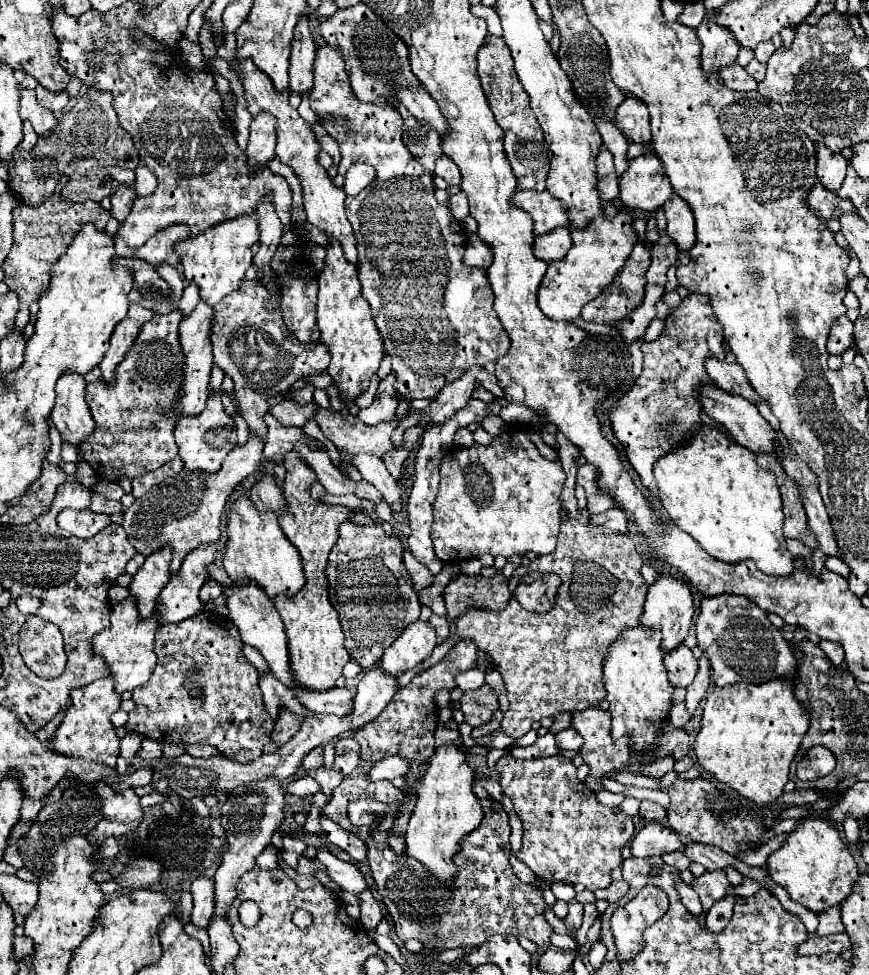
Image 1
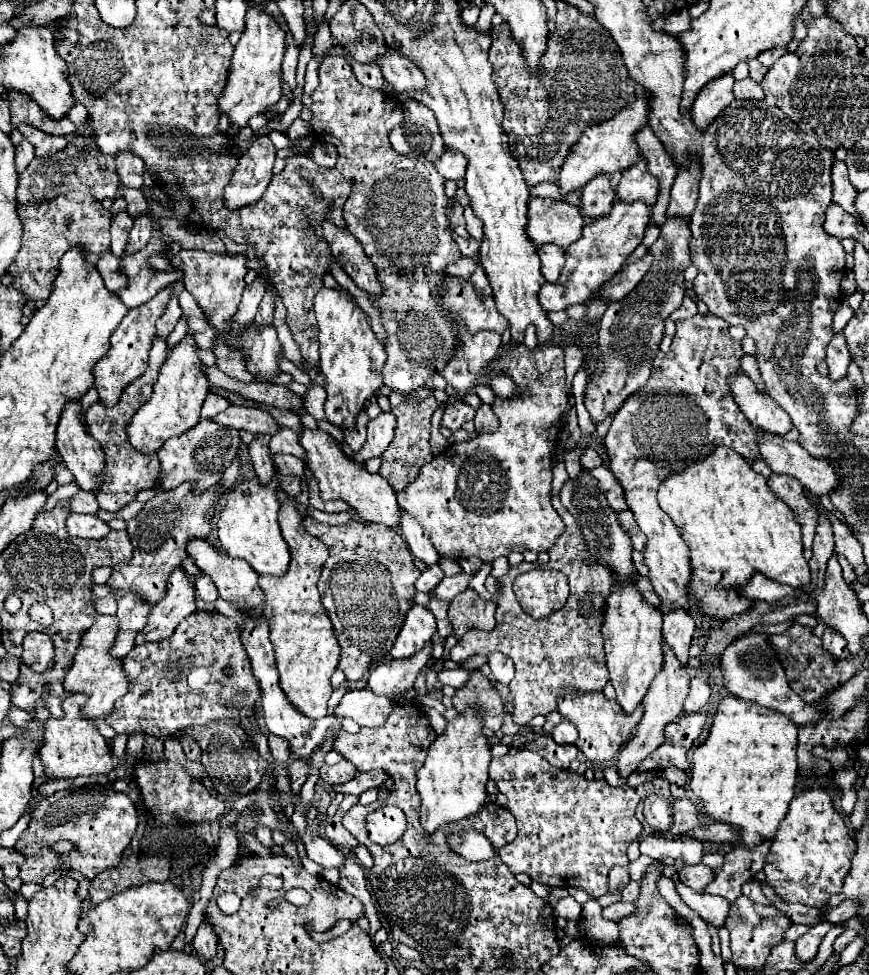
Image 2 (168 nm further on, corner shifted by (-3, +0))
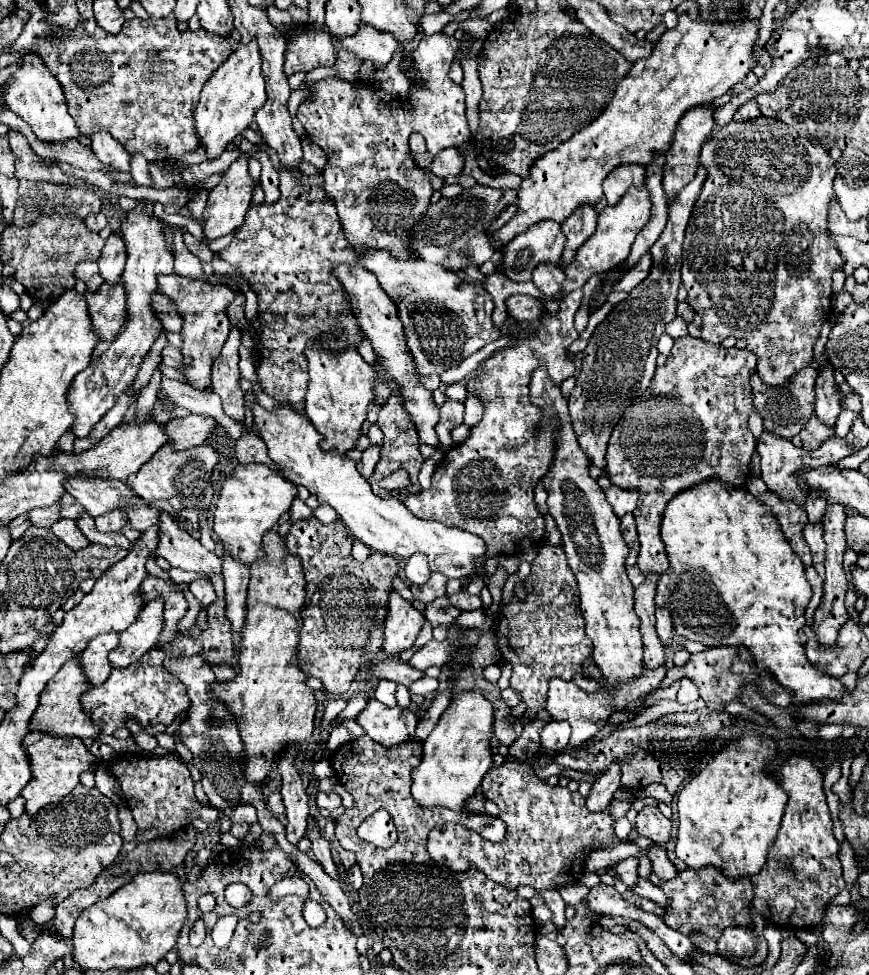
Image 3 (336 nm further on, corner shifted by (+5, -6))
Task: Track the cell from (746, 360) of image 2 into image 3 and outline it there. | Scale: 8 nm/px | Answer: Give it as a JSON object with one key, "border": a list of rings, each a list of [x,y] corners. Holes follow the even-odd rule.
{"border":[[[754,409],[751,413],[748,420],[748,425],[755,440],[758,441],[758,438],[763,431],[763,422],[761,416],[756,412],[756,409]]]}

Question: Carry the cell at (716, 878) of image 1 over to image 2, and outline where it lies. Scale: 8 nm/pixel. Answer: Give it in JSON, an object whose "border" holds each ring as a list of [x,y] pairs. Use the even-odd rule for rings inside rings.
{"border":[[[704,864],[682,866],[680,870],[680,882],[692,888],[694,892],[704,892],[704,886],[708,886],[708,882],[712,880],[714,880],[714,868],[704,866]]]}

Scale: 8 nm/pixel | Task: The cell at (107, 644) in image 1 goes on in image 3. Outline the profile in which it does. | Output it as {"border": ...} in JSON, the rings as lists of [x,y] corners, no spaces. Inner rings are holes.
{"border":[[[68,660],[54,678],[48,680],[48,686],[40,694],[40,704],[30,718],[30,732],[44,732],[50,736],[74,736],[74,738],[94,738],[100,736],[100,728],[92,724],[90,716],[80,708],[80,694],[90,690],[92,686],[86,682],[86,676],[80,674],[80,664],[76,660]]]}

